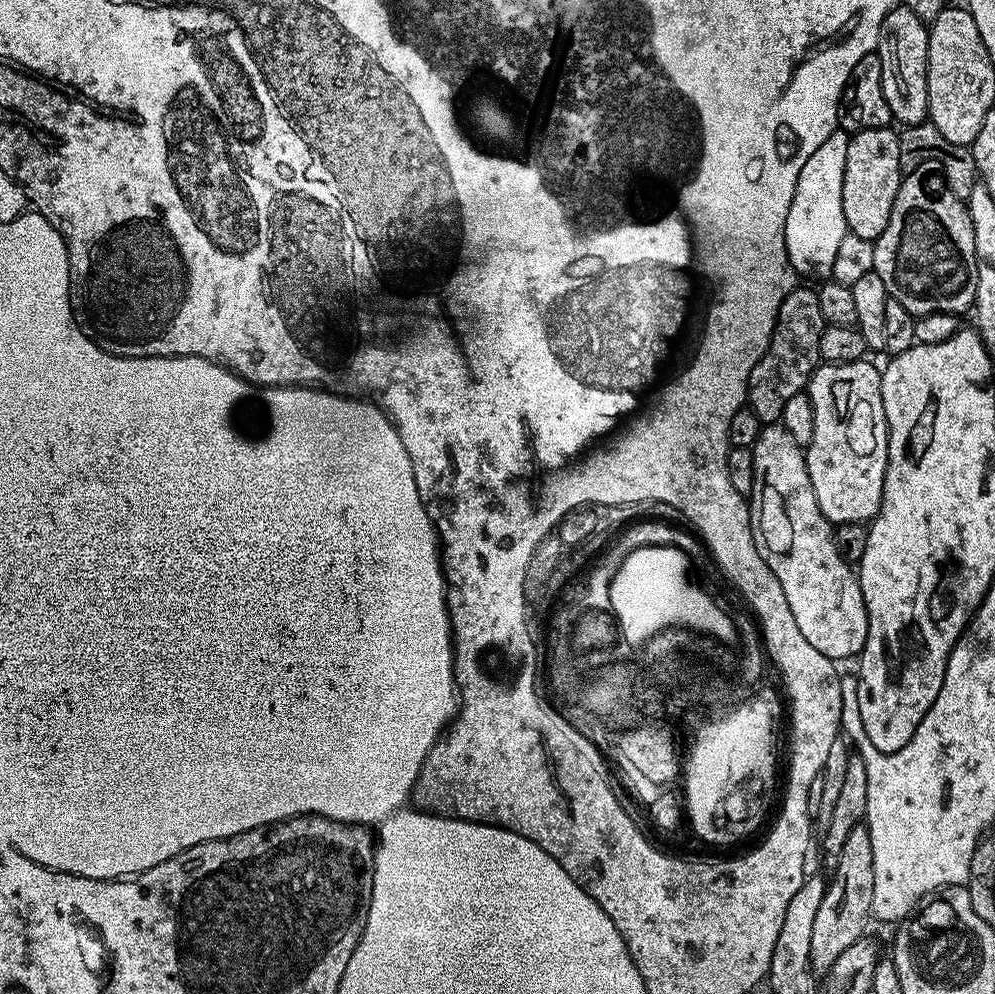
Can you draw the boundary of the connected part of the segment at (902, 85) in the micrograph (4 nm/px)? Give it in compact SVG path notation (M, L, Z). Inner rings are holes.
M889 7L880 27L878 55L882 62L882 94L890 105L893 121L901 125L922 124L928 120L928 29L929 25L914 10Z

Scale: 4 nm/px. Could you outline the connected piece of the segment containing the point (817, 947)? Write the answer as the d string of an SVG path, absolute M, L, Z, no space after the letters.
M863 823L856 824L838 854L838 862L831 869L832 880L827 881L822 906L814 914L813 935L810 937L812 971L823 974L834 966L838 954L854 946L867 932L868 919L874 916L874 901L878 895L878 848L872 845L872 836Z

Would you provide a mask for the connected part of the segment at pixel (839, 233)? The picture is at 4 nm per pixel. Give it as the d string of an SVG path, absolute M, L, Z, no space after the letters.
M837 130L810 154L802 174L798 174L798 186L790 202L790 214L786 214L786 254L797 277L813 276L816 282L831 277L838 246L848 233L846 214L842 214L842 178L846 174L846 146L849 133Z

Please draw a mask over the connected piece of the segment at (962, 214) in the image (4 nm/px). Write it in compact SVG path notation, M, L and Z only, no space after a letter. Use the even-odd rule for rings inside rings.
M935 160L922 162L901 179L898 198L894 198L894 210L890 210L890 222L886 222L886 230L882 230L874 242L872 271L882 278L889 297L902 302L911 316L935 312L964 314L971 309L976 289L974 226L970 222L967 203L949 190L943 171Z

